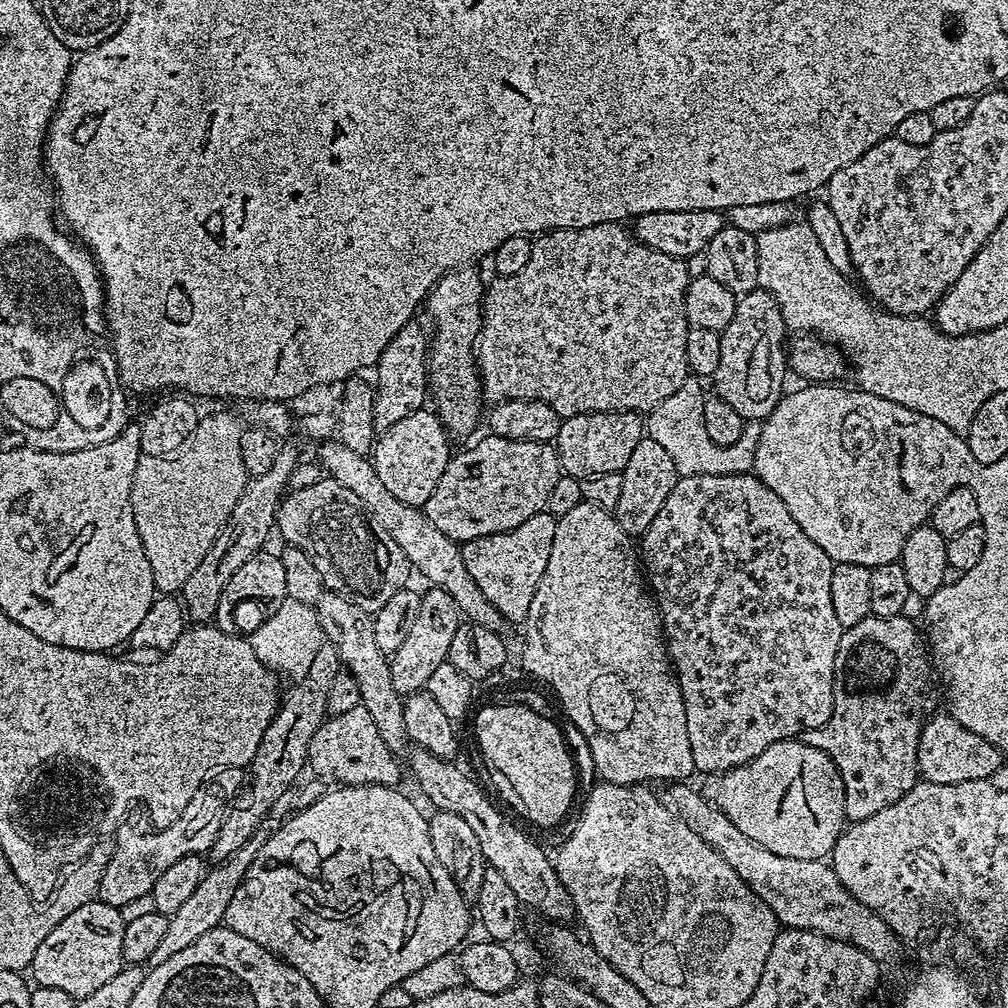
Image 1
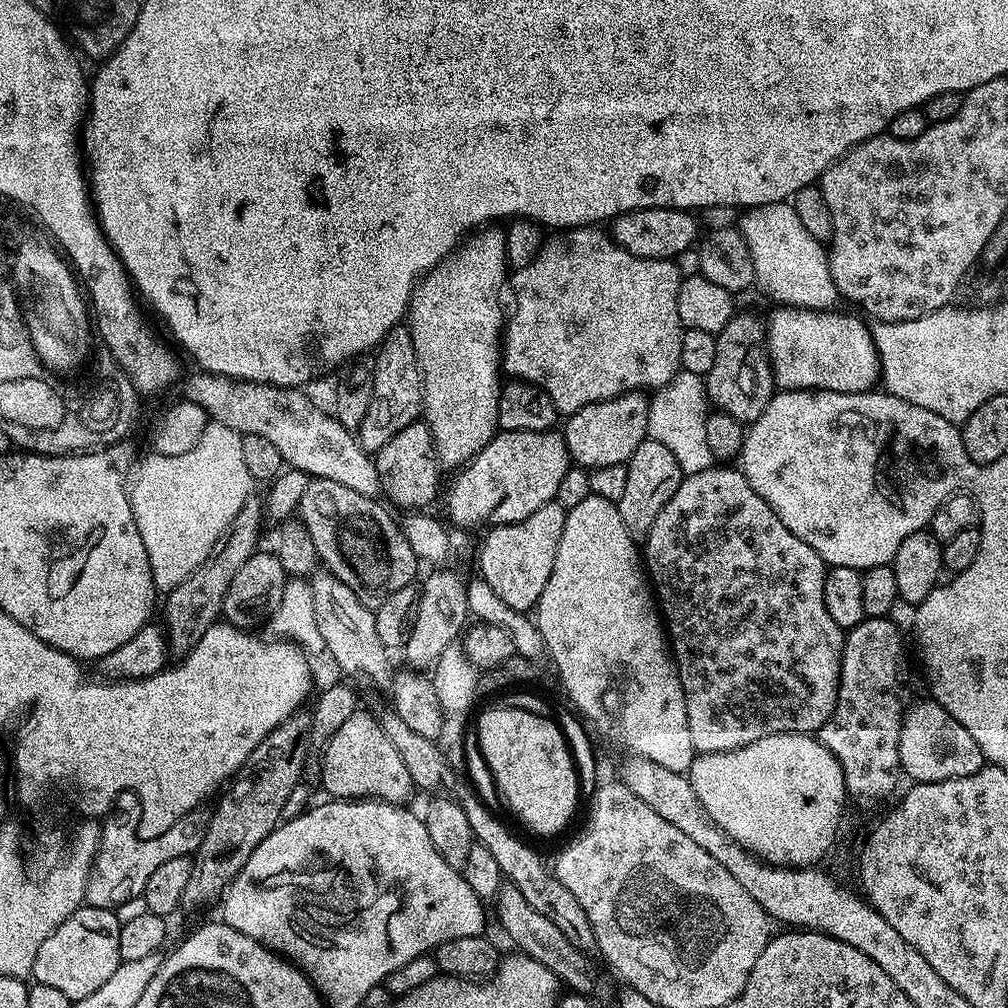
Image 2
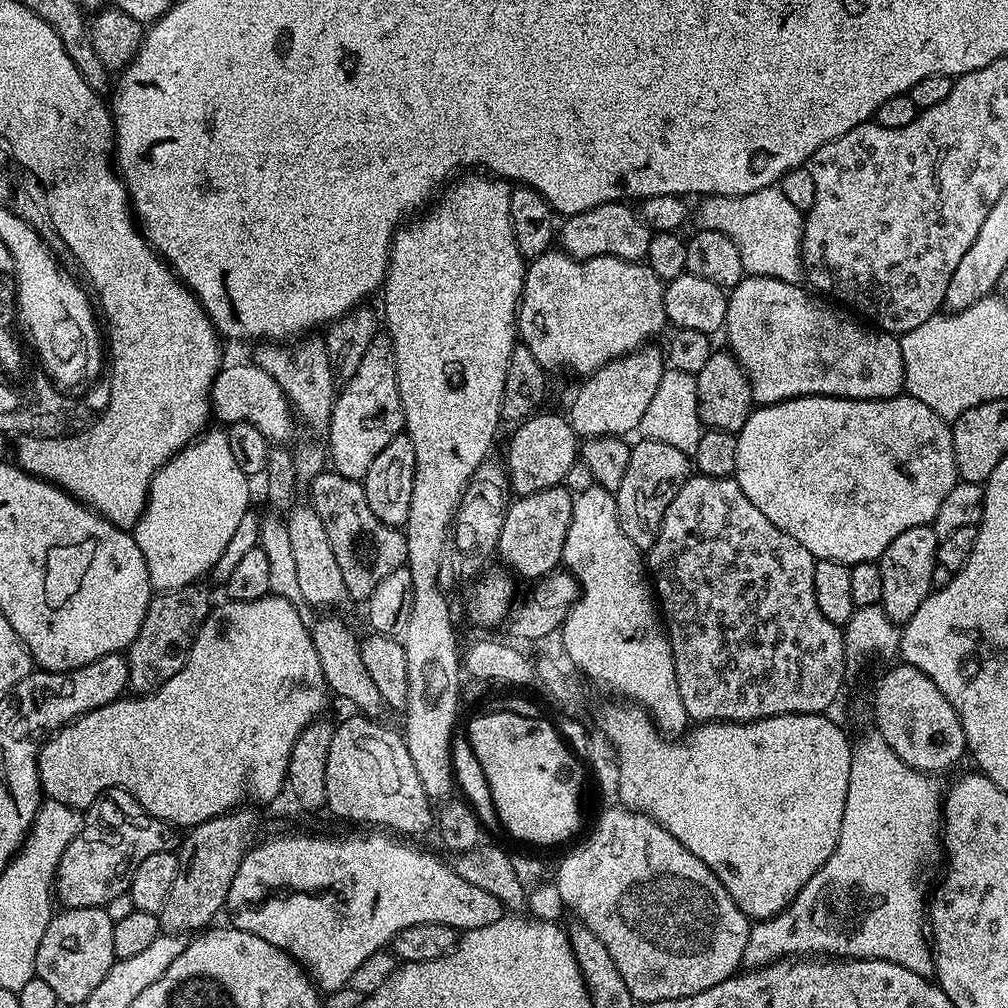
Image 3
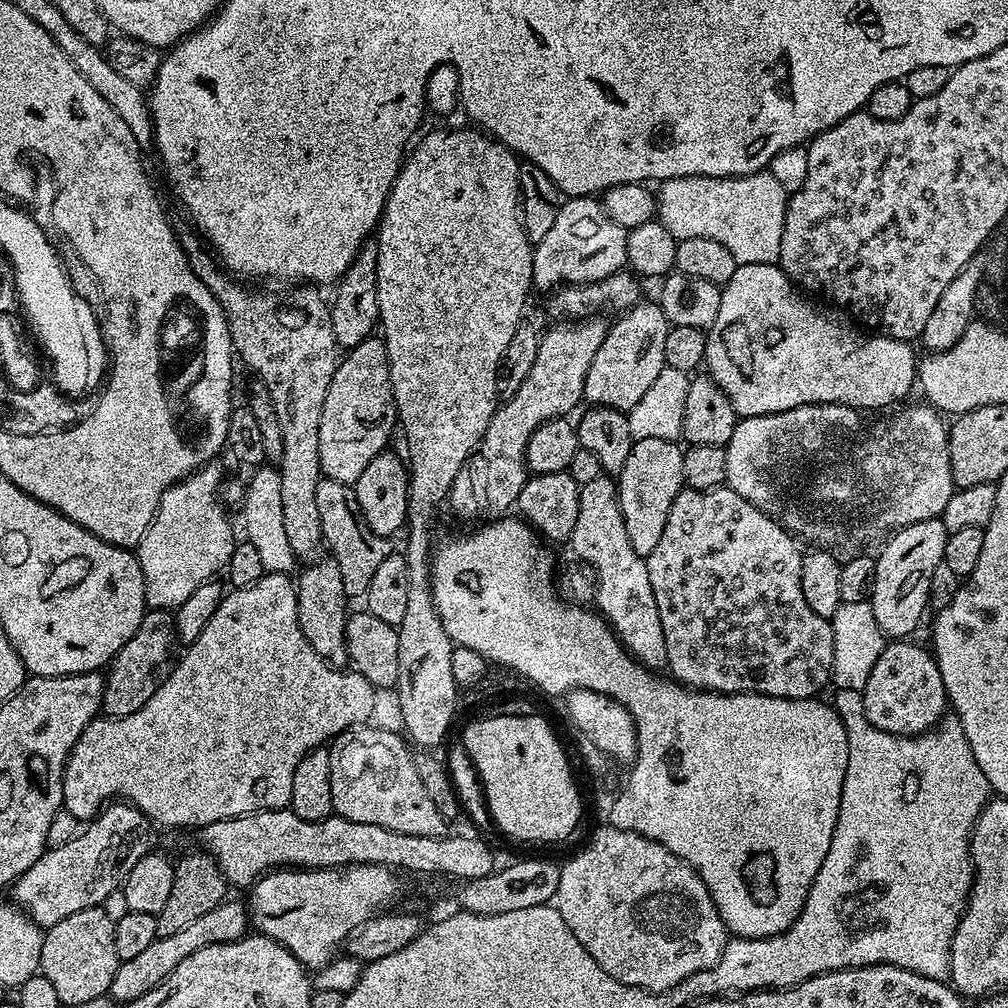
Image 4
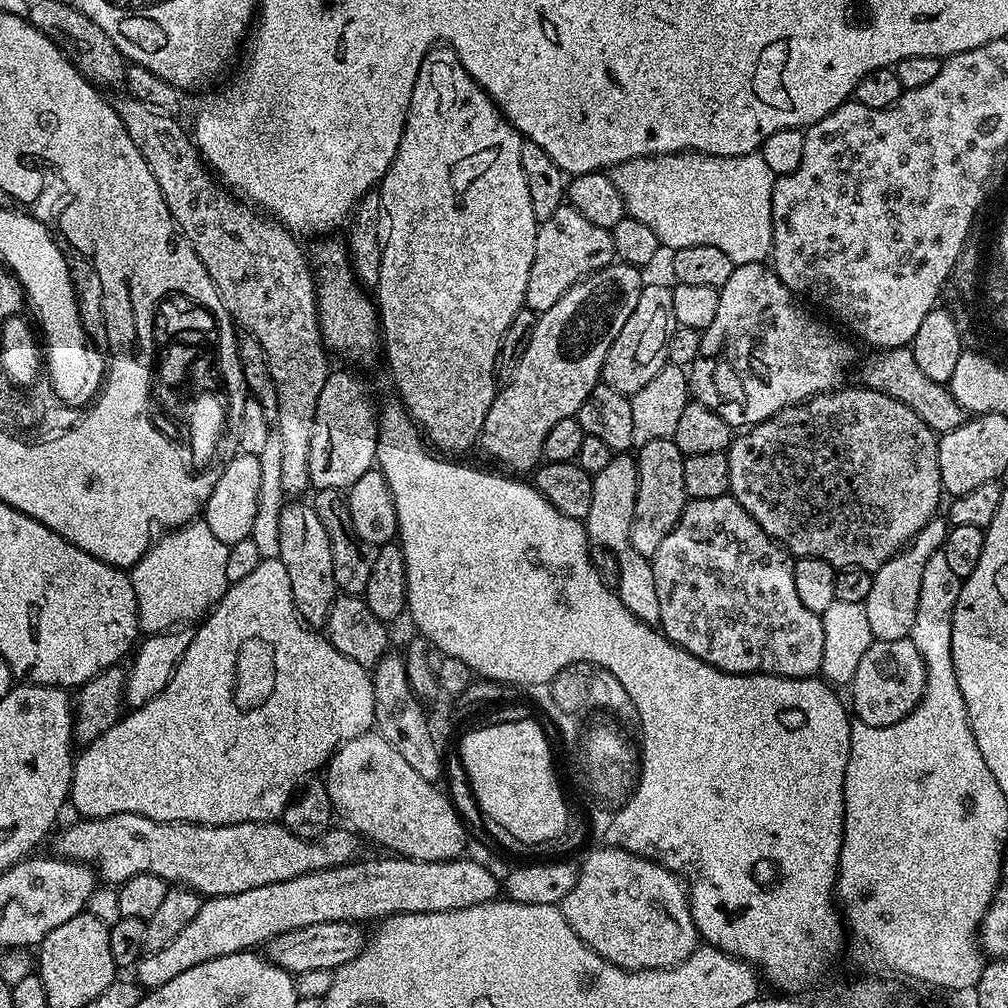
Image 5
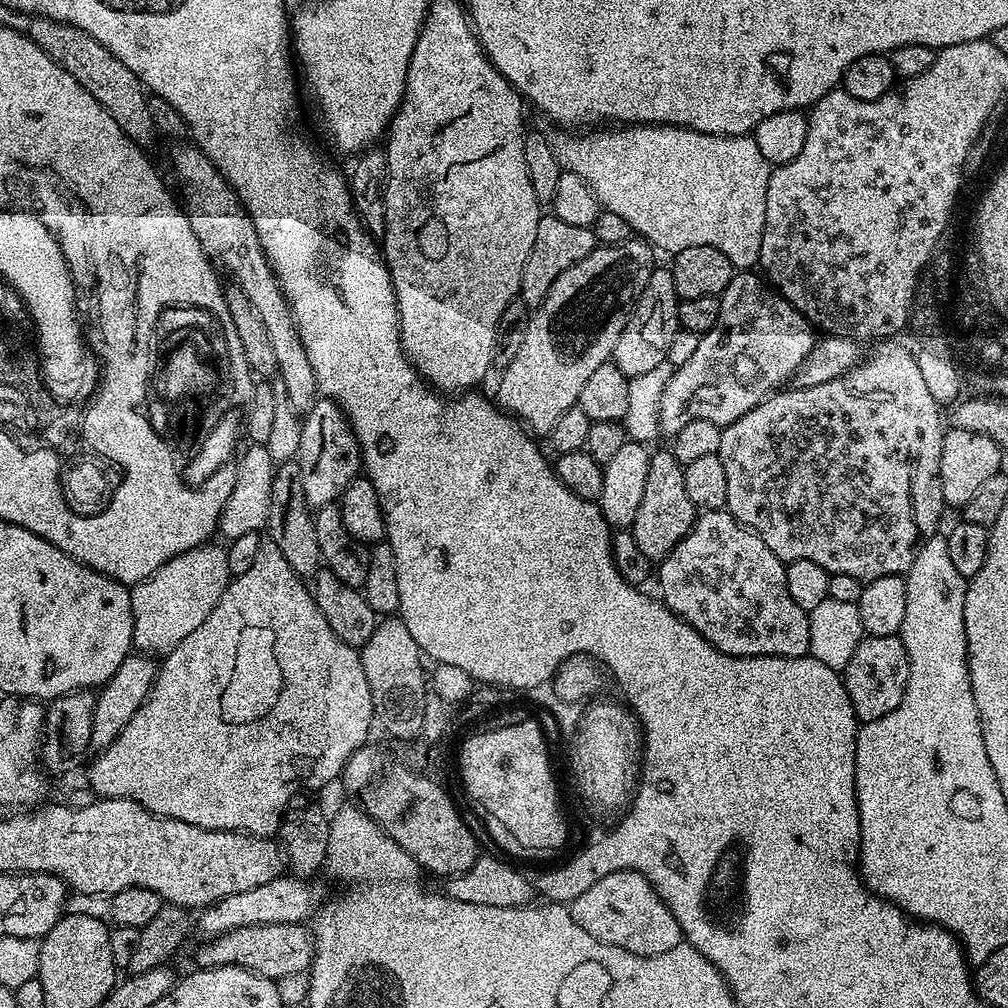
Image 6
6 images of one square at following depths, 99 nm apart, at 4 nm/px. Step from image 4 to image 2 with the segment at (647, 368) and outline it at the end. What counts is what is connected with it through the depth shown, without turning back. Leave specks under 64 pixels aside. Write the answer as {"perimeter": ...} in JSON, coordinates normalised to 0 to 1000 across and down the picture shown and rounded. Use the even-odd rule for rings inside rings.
{"perimeter":[[[623,387],[603,397],[591,397],[566,410],[558,421],[560,438],[563,443],[564,453],[574,463],[589,466],[604,464],[609,460],[622,461],[623,455],[633,446],[633,442],[643,433],[644,394],[631,393],[630,388]]]}

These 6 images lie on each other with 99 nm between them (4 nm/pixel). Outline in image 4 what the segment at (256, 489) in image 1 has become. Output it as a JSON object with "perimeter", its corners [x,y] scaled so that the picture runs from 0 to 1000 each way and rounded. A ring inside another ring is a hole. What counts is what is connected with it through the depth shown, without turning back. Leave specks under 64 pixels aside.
{"perimeter":[[[167,605],[144,606],[133,633],[129,633],[129,637],[125,637],[121,645],[117,645],[106,664],[101,701],[104,711],[114,712],[133,708],[133,704],[141,704],[141,700],[145,700],[145,696],[153,692],[155,686],[162,681],[172,658],[171,639],[173,640],[172,608]]]}

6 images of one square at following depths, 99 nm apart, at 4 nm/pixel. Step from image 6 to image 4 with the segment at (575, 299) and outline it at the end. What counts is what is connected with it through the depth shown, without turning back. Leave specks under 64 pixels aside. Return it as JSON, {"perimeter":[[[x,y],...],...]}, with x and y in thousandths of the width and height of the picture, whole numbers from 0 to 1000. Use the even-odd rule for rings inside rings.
{"perimeter":[[[563,315],[559,319],[552,319],[545,329],[541,328],[536,334],[534,355],[530,355],[530,364],[514,385],[510,395],[499,398],[493,404],[492,410],[486,415],[486,423],[482,431],[478,431],[478,438],[464,455],[462,461],[462,476],[464,472],[464,492],[460,492],[453,502],[452,508],[460,516],[487,518],[497,515],[512,503],[514,490],[518,490],[518,482],[525,474],[524,455],[522,446],[526,438],[526,431],[534,427],[544,417],[555,417],[563,414],[563,409],[570,407],[579,397],[579,384],[581,383],[581,367],[585,367],[585,359],[589,359],[589,351],[593,351],[593,343],[601,335],[605,321],[599,317],[583,317],[587,315]]]}

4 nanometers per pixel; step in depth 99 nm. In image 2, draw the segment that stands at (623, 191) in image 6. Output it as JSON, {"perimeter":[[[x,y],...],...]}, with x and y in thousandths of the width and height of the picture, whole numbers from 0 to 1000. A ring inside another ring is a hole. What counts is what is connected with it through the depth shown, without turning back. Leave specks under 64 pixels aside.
{"perimeter":[[[773,198],[743,206],[733,215],[732,225],[736,236],[740,236],[740,244],[744,244],[749,281],[755,282],[770,300],[814,308],[828,303],[825,301],[831,298],[831,291],[823,272],[818,243],[808,237],[800,224],[796,224],[785,201]]]}

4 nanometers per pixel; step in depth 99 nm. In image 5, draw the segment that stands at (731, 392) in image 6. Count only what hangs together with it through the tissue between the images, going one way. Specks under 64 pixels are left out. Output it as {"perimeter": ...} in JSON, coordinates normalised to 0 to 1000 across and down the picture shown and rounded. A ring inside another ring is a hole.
{"perimeter":[[[761,261],[729,263],[724,276],[720,276],[713,288],[708,319],[698,326],[692,355],[688,355],[683,369],[683,388],[689,400],[708,407],[708,411],[726,426],[737,427],[763,417],[777,405],[797,401],[799,397],[826,388],[832,382],[829,380],[836,375],[837,364],[841,361],[840,343],[816,321],[816,316],[809,317],[797,301],[790,302],[791,295]]]}

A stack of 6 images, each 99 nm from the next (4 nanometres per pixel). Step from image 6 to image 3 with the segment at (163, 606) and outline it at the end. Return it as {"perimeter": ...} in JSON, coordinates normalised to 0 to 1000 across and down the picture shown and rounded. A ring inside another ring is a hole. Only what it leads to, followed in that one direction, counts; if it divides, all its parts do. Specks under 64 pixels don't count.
{"perimeter":[[[211,427],[201,430],[195,437],[189,438],[186,443],[177,451],[171,453],[155,468],[154,474],[151,475],[150,482],[147,484],[147,496],[143,502],[143,508],[138,514],[132,532],[137,538],[137,546],[141,546],[141,550],[145,554],[145,565],[149,569],[149,577],[152,584],[159,587],[172,587],[175,583],[184,583],[187,579],[193,579],[199,573],[200,569],[205,570],[211,561],[214,560],[216,554],[220,552],[220,547],[224,546],[224,541],[228,538],[229,531],[232,530],[233,523],[236,522],[244,508],[247,507],[248,501],[248,474],[243,468],[236,463],[236,458],[229,449],[226,432],[223,428],[210,429]]]}

